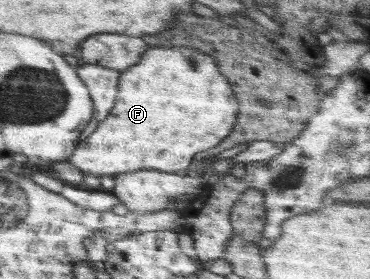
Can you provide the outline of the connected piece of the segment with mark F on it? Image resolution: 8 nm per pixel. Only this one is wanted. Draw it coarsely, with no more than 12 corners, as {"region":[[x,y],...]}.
{"region":[[150,47],[67,162],[186,170],[234,128],[197,48]]}

